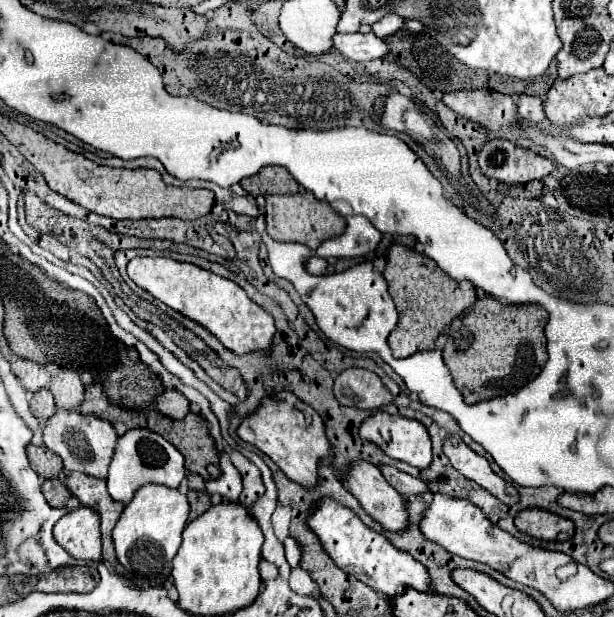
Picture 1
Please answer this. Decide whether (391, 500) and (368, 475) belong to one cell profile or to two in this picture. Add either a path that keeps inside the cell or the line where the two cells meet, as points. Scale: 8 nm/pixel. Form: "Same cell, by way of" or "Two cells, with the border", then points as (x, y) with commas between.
Same cell, by way of (378, 496)

